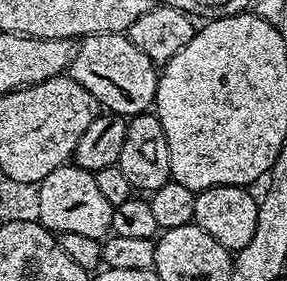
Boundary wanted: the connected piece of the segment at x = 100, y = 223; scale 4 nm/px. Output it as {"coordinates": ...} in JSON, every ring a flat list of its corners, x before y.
{"coordinates":[[69,163,50,171,39,184,39,222,54,234,90,235,90,239,100,241,109,236,112,228,113,205,102,196,96,174]]}

